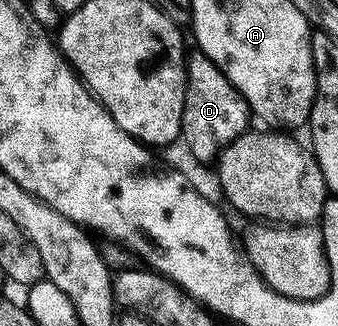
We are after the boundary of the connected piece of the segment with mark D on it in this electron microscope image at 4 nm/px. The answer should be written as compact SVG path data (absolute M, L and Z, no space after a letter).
M195 50L187 57L187 89L185 90L185 106L183 107L182 143L187 143L187 148L199 160L214 161L222 153L224 148L244 132L248 131L247 116L249 109L243 101L243 95L225 78L225 74L204 52Z

